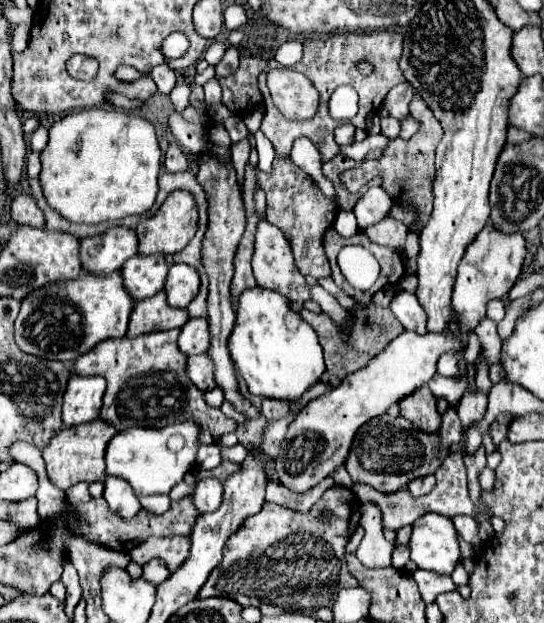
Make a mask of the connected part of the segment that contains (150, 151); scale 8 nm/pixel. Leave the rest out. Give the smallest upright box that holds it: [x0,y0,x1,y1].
[40,110,160,224]

